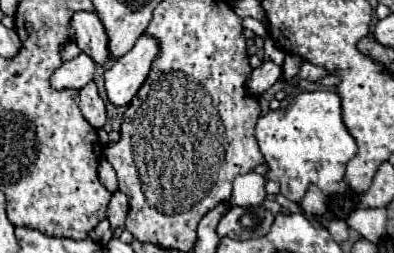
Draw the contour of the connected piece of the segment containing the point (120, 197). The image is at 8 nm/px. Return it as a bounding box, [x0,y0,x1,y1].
[106,190,128,228]

